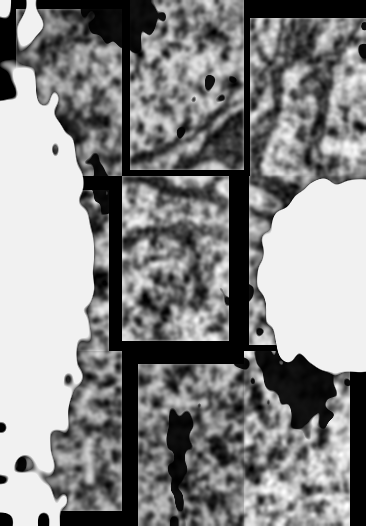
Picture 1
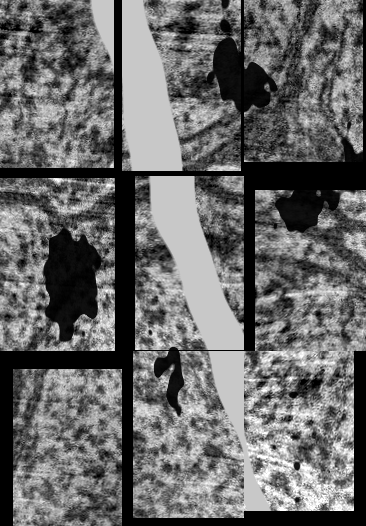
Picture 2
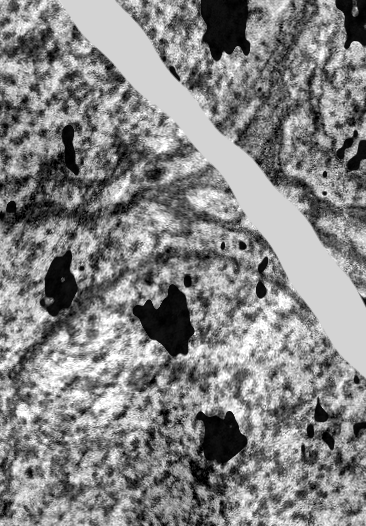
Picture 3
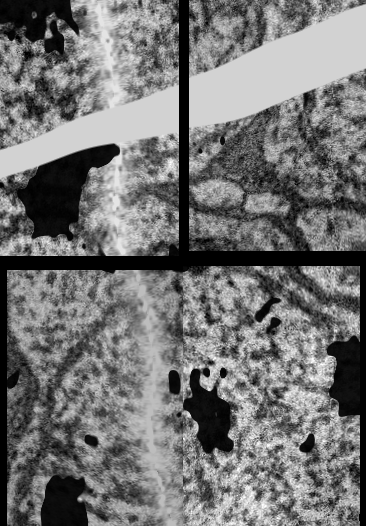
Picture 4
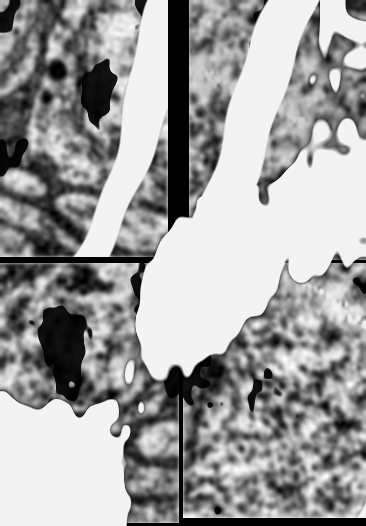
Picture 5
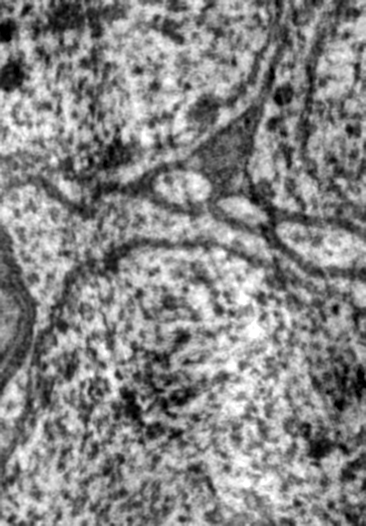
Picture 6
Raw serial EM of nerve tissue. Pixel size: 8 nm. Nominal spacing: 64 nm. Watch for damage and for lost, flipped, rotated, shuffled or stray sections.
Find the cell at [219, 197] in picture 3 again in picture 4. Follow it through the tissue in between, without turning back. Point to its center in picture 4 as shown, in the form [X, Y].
[214, 193]

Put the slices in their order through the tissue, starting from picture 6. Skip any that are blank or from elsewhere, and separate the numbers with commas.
6, 5, 1, 4, 2, 3

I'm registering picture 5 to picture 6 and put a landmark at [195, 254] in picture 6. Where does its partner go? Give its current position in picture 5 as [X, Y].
[165, 506]

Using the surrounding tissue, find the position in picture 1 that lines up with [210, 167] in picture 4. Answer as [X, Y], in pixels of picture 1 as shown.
[208, 151]

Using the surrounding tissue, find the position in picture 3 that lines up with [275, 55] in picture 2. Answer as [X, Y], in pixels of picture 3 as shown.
[258, 60]

